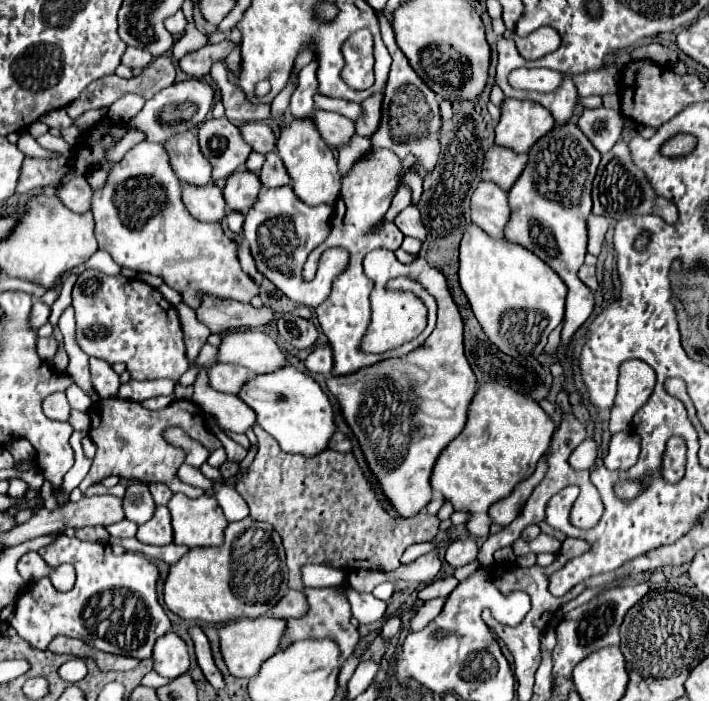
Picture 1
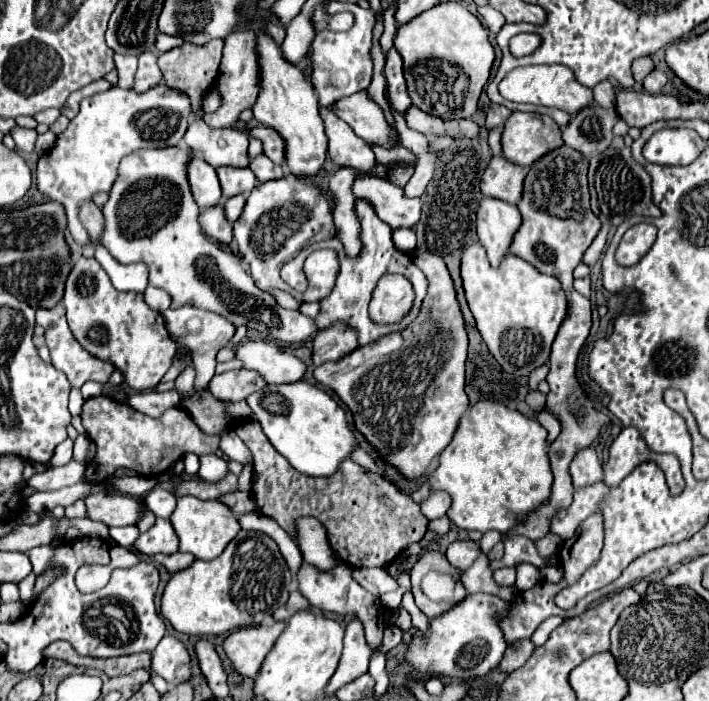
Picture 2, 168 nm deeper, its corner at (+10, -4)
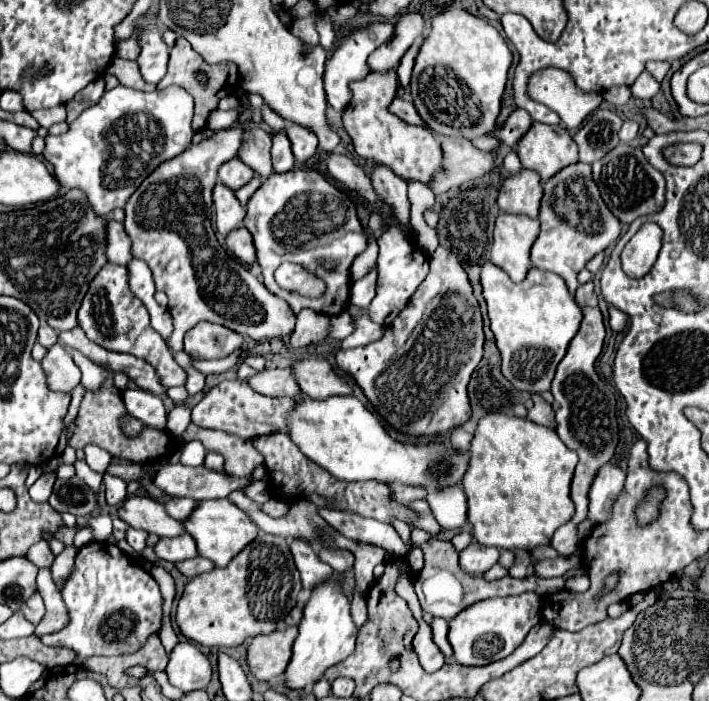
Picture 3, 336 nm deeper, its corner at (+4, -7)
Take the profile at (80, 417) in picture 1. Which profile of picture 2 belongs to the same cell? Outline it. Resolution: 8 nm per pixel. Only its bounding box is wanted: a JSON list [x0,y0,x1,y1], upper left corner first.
[45,438,73,468]

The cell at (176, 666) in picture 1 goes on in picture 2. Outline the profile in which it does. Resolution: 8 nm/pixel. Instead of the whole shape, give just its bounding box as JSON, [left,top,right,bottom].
[151,636,191,684]

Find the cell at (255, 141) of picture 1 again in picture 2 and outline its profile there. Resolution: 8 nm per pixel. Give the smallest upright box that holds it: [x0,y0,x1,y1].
[249,126,285,164]

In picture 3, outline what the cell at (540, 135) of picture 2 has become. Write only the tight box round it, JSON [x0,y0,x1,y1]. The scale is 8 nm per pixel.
[517,123,577,181]

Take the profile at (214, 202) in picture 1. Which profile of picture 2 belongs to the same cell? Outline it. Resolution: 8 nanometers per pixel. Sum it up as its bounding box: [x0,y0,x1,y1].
[201,206,233,246]

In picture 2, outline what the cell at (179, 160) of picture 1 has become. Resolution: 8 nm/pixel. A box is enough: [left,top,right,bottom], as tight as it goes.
[189,158,221,208]

